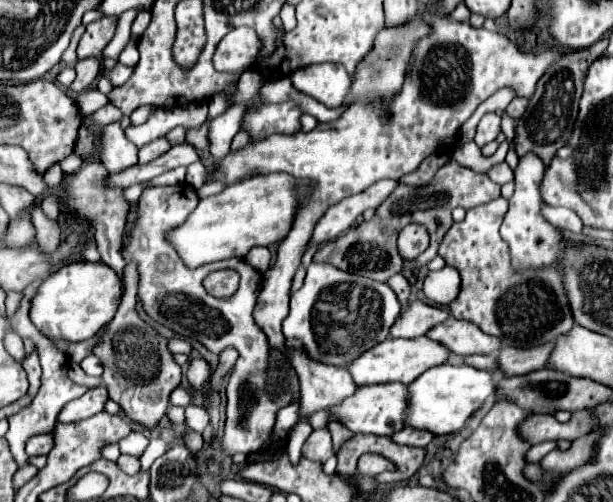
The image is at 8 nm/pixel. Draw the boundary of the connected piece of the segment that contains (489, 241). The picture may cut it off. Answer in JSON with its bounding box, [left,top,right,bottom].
[439,196,575,348]

